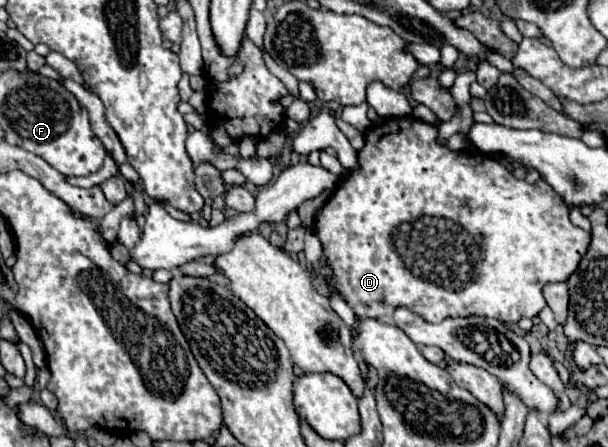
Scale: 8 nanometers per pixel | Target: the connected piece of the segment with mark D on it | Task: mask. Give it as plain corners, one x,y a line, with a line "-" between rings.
391,118
367,130
365,146
359,152
361,170
341,178
335,194
315,216
315,232
323,244
323,254
327,256
327,260
331,260
331,268
335,268
333,284
345,296
345,300
349,302
349,306
355,310
359,318
376,318
379,322
387,324
392,324
391,312
399,304
423,316
427,322
439,322
447,316
475,314
475,316
489,316
499,322
511,324
511,322
519,322
521,318
537,316
547,306
541,292
543,286
547,282
567,282
567,278
575,272
575,268
579,266
579,260
585,256
589,248
591,232
581,230
569,220
569,206
545,180
537,180
535,184
517,180
497,160
487,158
479,152
451,152
447,146
439,146
435,138
437,138
437,128
417,118

